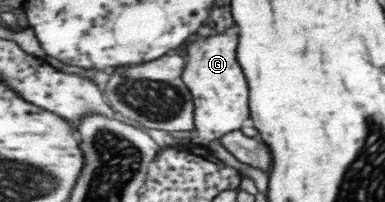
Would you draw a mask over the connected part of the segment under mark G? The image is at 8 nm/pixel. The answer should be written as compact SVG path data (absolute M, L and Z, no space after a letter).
M237 25L225 32L193 42L186 56L188 63L183 71L183 80L194 96L196 106L196 132L193 148L203 148L209 142L226 136L235 130L241 131L246 120L252 118L250 111L250 84L238 61L240 30Z

